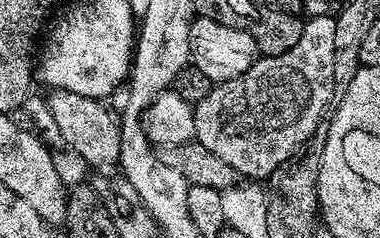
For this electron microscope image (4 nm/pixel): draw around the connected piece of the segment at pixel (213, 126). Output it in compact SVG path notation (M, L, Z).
M335 16L312 17L304 21L302 39L290 47L282 55L273 57L261 56L242 75L229 81L213 84L210 95L195 105L194 127L195 140L206 147L206 151L214 151L218 159L230 163L234 171L244 179L267 179L275 169L292 153L297 152L310 139L314 130L321 128L325 120L324 108L328 105L332 93L336 89L334 83L334 27Z

